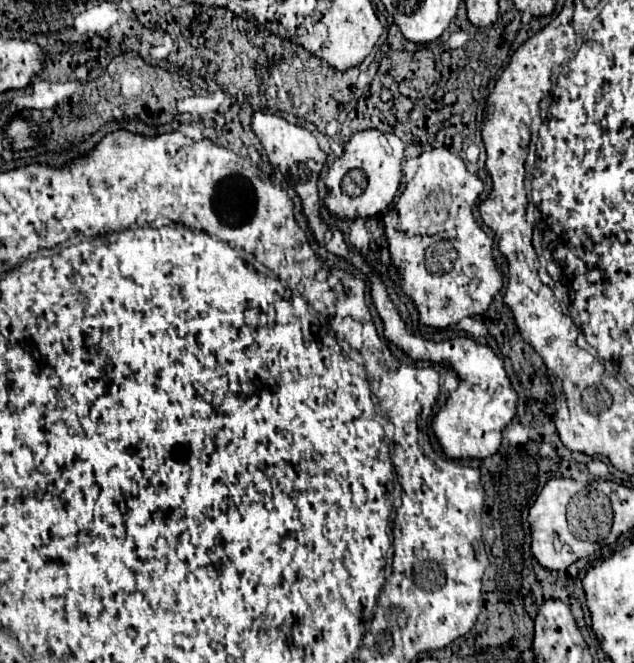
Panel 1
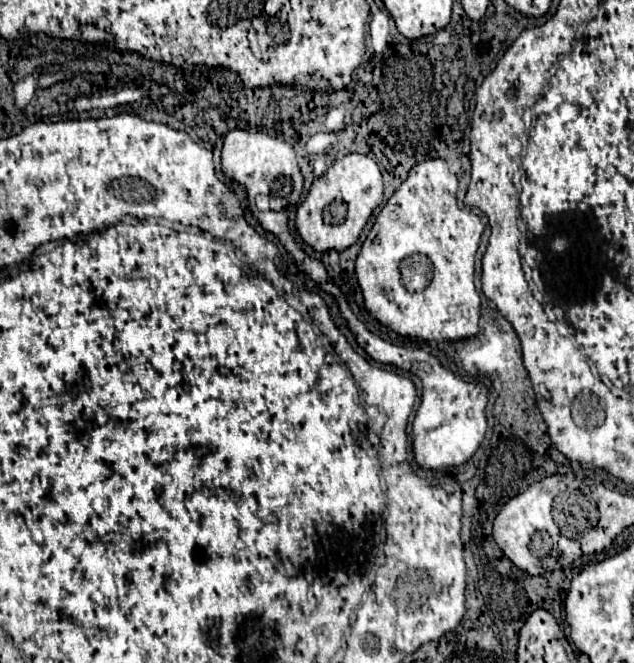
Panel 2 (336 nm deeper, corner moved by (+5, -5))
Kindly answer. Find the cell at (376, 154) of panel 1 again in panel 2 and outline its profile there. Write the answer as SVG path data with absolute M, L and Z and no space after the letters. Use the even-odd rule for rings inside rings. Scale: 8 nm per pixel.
M351 153L335 161L325 175L313 181L307 199L295 215L297 233L315 251L345 251L357 243L367 219L382 201L383 179L379 165L367 155Z

